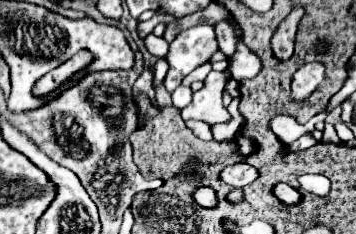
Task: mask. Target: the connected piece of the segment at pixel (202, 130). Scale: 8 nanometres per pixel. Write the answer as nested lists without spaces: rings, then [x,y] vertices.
[[[189,120],[185,124],[200,139],[205,141],[213,140],[211,127],[207,123],[198,120]]]

